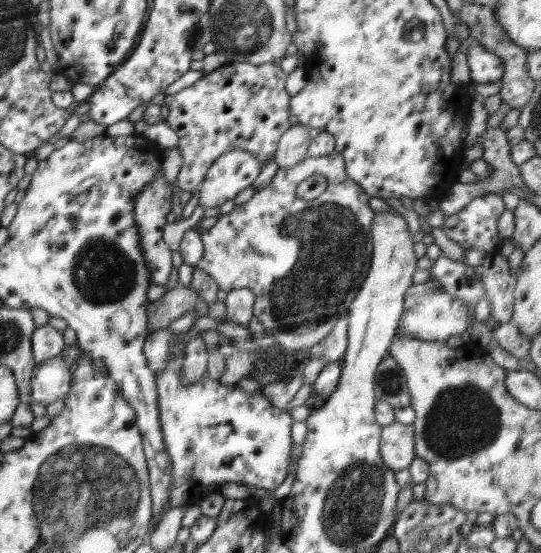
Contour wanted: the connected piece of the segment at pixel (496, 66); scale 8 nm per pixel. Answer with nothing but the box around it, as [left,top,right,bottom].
[467,42,504,84]

